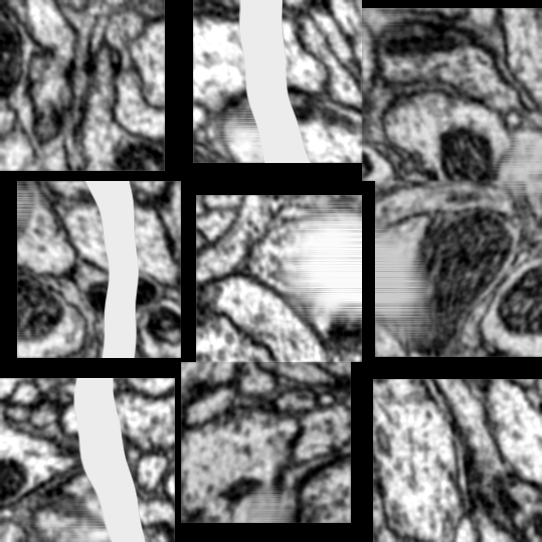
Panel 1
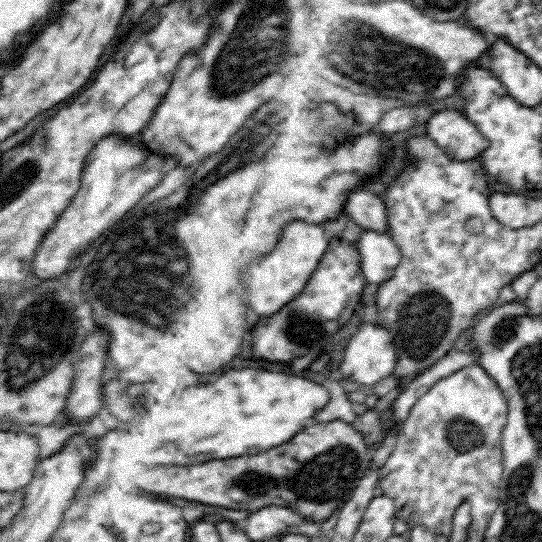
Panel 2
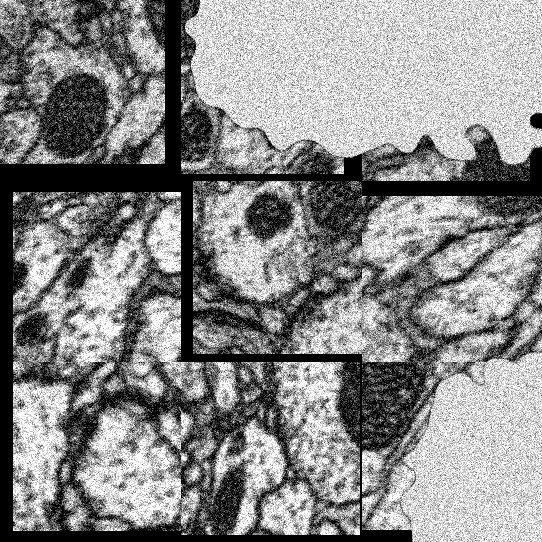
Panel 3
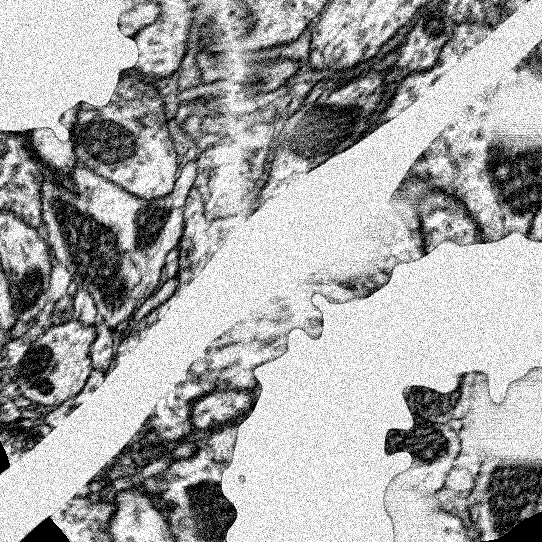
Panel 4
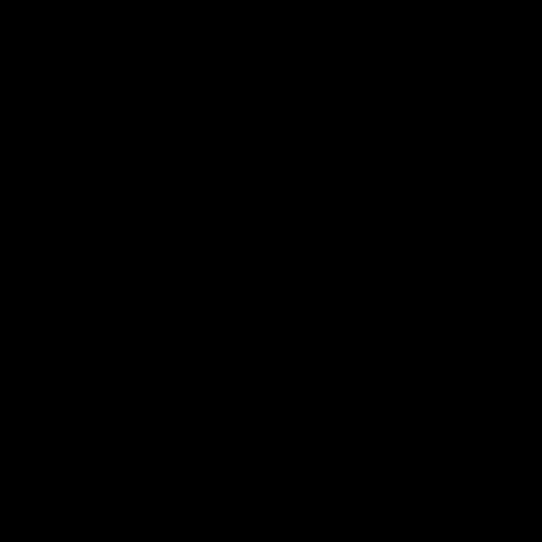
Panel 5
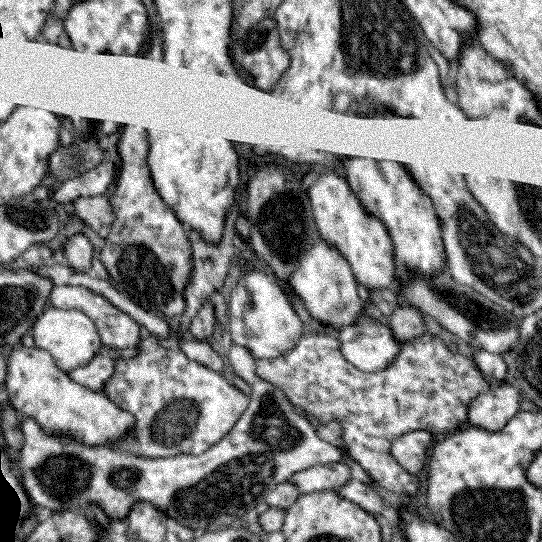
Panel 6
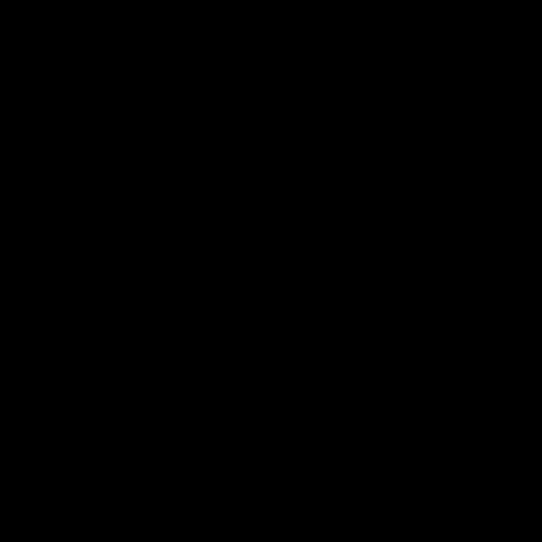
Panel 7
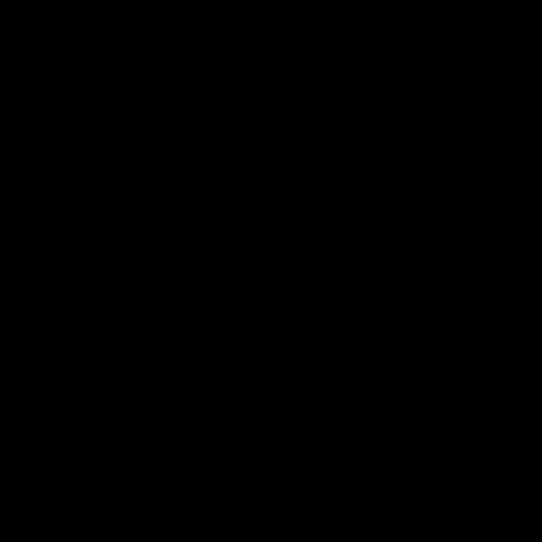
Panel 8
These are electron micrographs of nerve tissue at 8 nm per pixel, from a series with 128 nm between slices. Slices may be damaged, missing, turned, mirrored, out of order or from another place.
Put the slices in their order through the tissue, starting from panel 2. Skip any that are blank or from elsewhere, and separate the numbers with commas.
2, 6, 4, 1, 3

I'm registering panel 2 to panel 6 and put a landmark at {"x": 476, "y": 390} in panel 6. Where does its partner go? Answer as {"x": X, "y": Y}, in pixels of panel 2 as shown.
{"x": 424, "y": 140}

